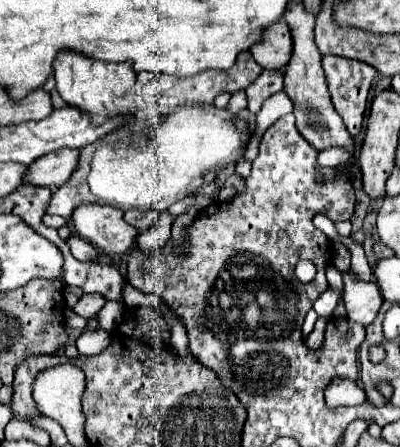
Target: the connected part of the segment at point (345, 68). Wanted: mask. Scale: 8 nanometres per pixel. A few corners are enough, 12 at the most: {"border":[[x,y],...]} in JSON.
{"border":[[323,57],[327,87],[347,131],[361,133],[375,67]]}

